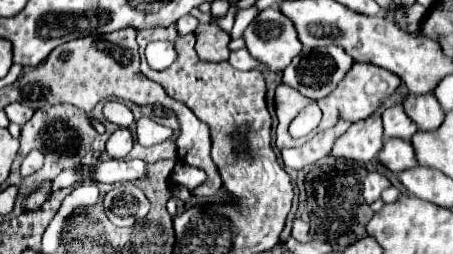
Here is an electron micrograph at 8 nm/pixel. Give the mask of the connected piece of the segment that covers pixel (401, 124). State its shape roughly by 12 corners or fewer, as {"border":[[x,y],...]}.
{"border":[[403,99],[385,109],[383,137],[411,139],[417,127],[403,109]]}

